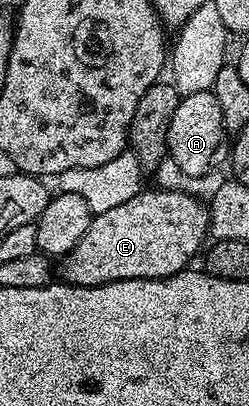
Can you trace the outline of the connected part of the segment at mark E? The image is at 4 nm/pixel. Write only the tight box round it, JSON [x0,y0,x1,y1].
[58,187,208,287]

